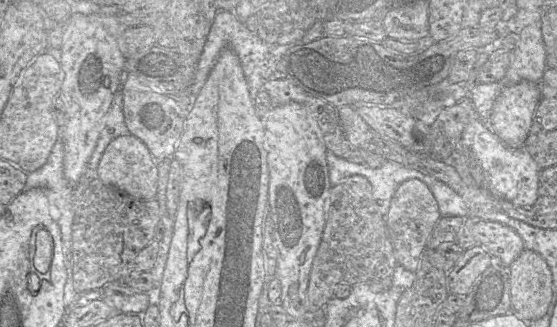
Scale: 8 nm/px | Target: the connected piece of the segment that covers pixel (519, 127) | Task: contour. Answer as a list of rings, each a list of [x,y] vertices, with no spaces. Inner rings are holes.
[[[507,84],[494,103],[487,126],[510,148],[522,148],[540,98],[538,84]]]

